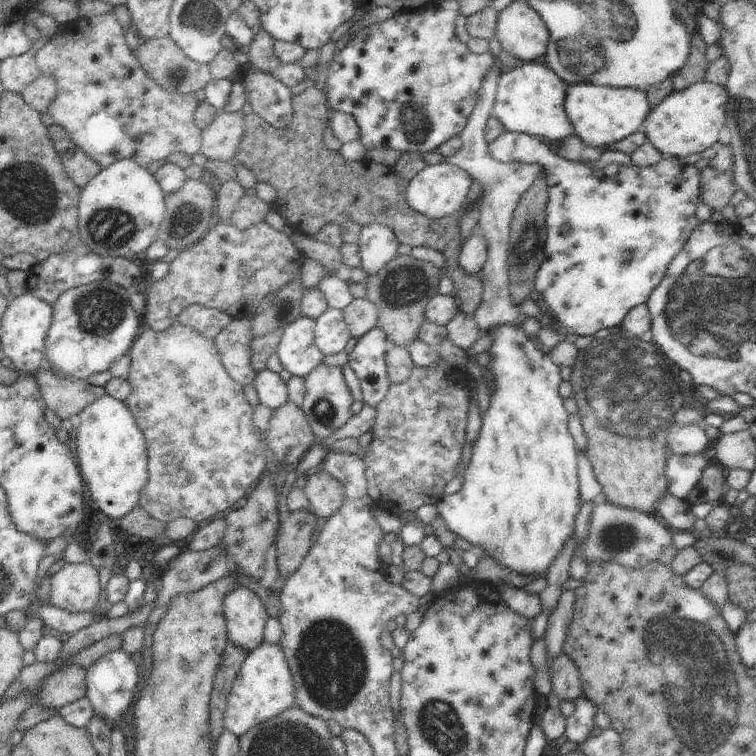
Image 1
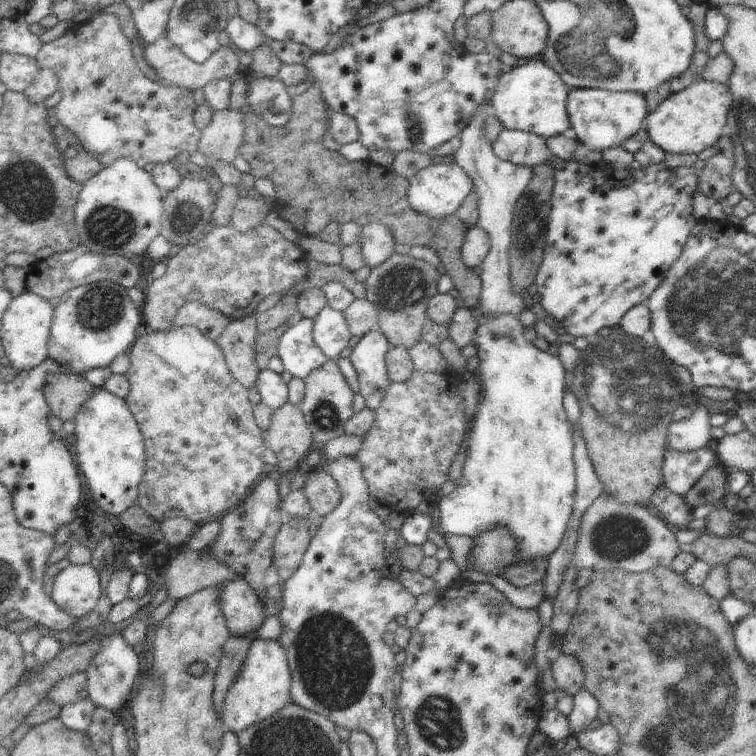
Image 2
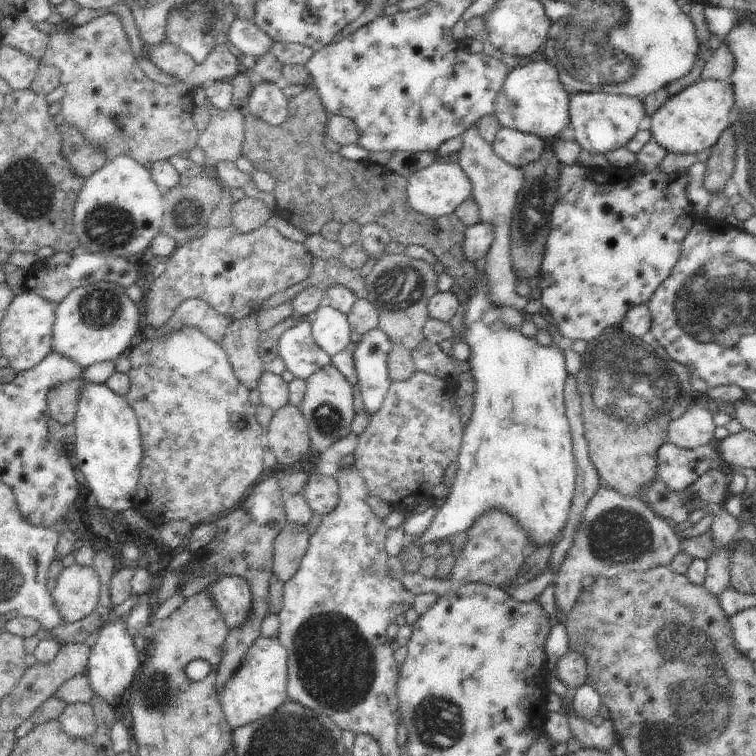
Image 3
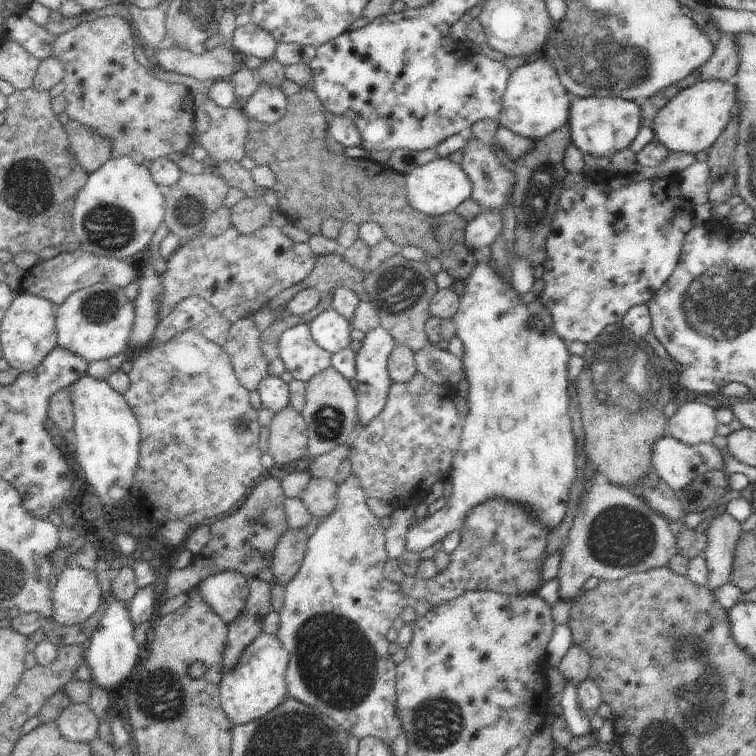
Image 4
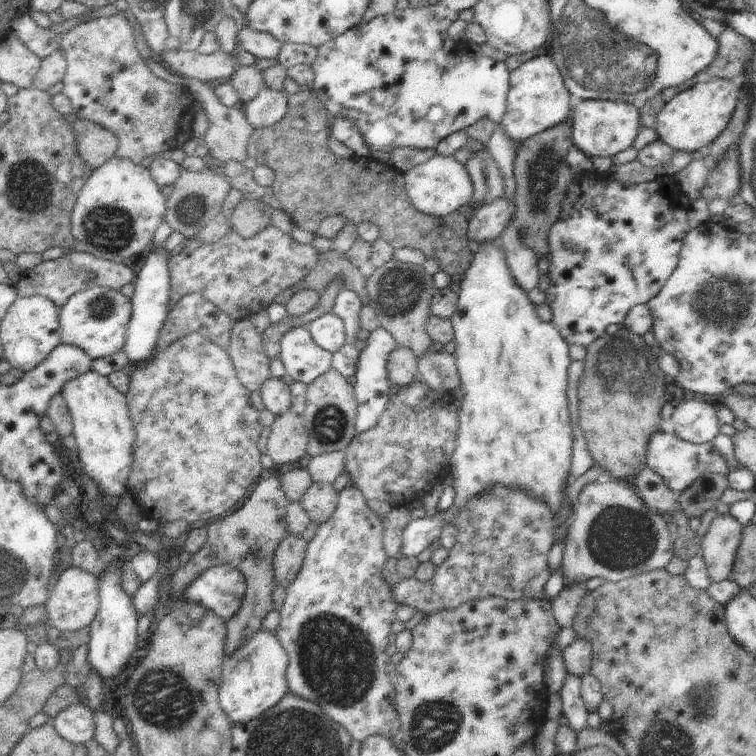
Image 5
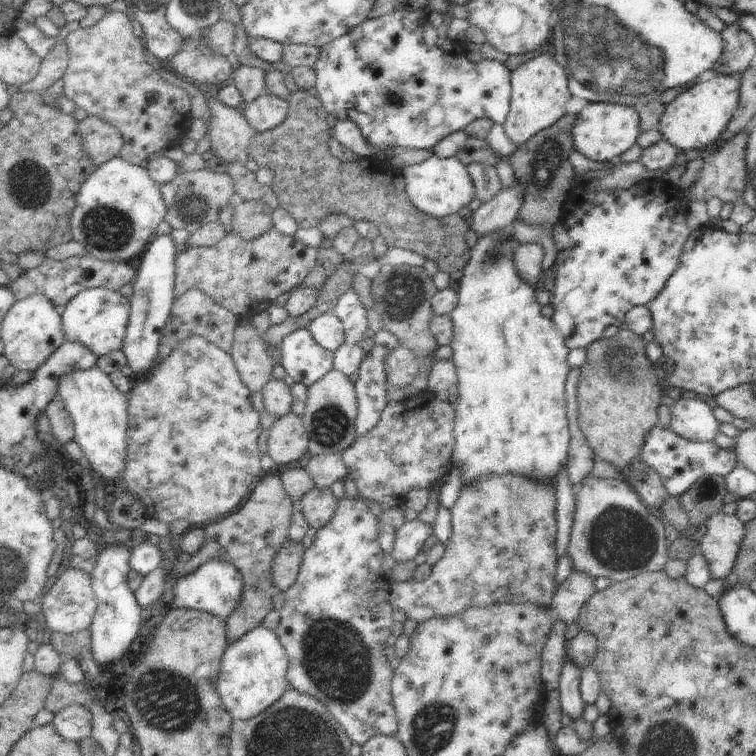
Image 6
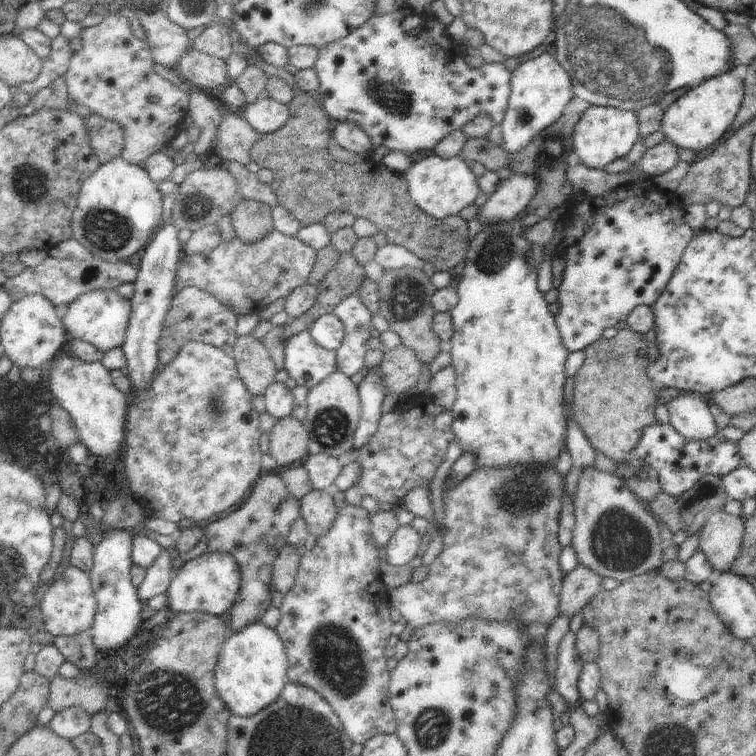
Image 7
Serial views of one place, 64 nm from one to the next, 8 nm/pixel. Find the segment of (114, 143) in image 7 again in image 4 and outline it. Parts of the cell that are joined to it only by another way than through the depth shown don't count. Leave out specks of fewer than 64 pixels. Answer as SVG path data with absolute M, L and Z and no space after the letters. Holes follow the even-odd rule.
M76 121L63 125L69 148L85 173L92 174L111 158L113 142L103 139Z

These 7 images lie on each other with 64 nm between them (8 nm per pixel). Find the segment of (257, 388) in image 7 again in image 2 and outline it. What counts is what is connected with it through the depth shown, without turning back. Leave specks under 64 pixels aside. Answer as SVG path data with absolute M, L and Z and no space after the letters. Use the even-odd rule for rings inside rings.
M252 313L243 319L230 321L215 340L222 349L228 370L247 389L255 384L260 372L254 350L257 336L257 316Z

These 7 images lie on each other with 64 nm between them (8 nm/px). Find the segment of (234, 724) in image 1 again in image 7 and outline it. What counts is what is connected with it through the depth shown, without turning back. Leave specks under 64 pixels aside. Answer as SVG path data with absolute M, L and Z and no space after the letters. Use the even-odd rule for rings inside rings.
M261 621L227 637L215 668L215 687L235 717L251 717L269 707L286 686L288 659L275 629Z

